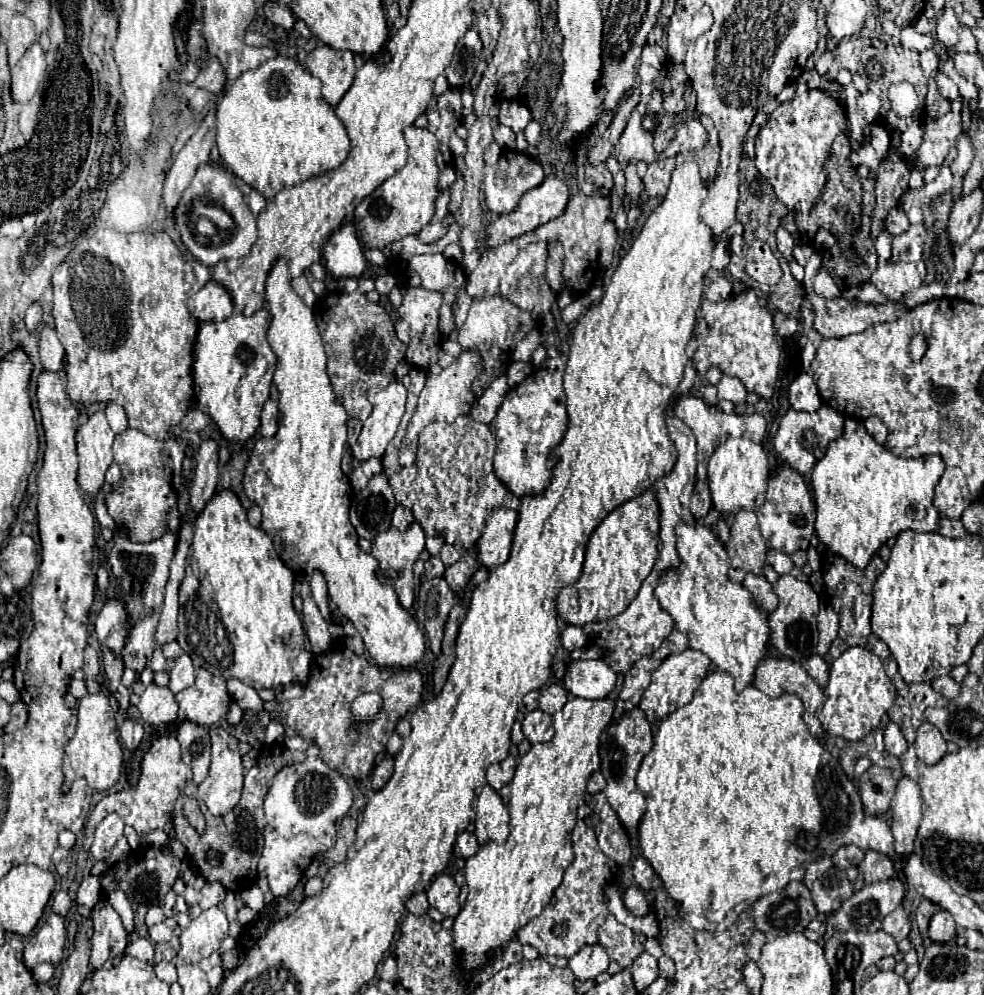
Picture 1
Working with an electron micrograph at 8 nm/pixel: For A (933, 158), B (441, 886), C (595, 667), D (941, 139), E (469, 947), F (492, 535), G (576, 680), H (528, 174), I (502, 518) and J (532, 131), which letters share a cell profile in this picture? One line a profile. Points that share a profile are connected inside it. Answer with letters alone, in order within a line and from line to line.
A D
B
C G
E
F I
H
J

